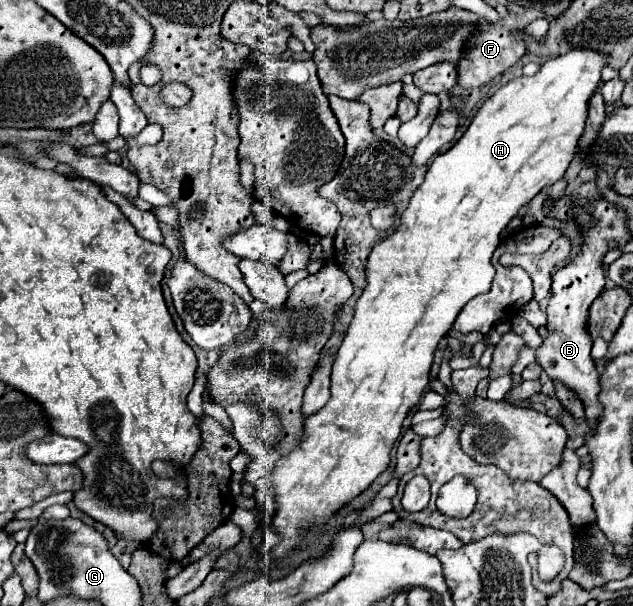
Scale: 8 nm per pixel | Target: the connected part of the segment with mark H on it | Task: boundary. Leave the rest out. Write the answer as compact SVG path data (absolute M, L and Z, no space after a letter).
M570 50L562 56L556 56L556 58L550 58L546 60L540 70L534 74L534 76L520 76L520 78L514 78L510 80L508 84L504 84L500 90L496 90L484 104L482 108L476 112L472 124L468 126L468 130L464 132L464 136L444 154L438 154L432 162L432 166L428 168L426 172L426 180L424 184L414 192L408 208L404 210L402 214L402 224L398 226L398 230L394 234L390 234L386 240L382 242L376 242L370 256L368 256L368 262L366 262L366 278L368 278L368 286L364 288L362 296L358 298L356 302L356 312L354 312L354 318L346 330L346 336L344 336L344 342L338 350L338 356L334 360L334 366L332 366L332 396L328 400L328 404L324 408L320 408L320 412L316 412L316 416L310 416L308 418L308 424L304 424L304 440L302 444L292 450L290 454L286 454L280 464L276 464L276 468L272 470L272 476L270 476L270 482L274 486L274 494L276 494L276 516L274 516L274 522L272 526L282 534L282 542L278 544L278 548L274 548L272 552L264 553L262 560L264 564L274 564L276 560L280 558L286 558L290 550L294 548L300 548L306 544L306 540L302 540L302 526L310 524L310 522L318 522L318 524L324 524L324 520L338 508L342 508L348 500L352 500L354 496L358 496L362 490L366 490L374 478L386 470L386 466L390 464L390 448L394 446L394 442L398 440L400 436L400 430L402 430L402 420L406 418L408 410L414 408L420 400L420 394L424 390L424 386L428 384L428 372L430 372L430 366L432 366L432 360L434 360L434 350L438 346L438 342L442 340L442 336L452 328L458 312L478 294L484 294L488 292L492 280L494 280L494 266L492 266L492 254L498 246L498 236L500 232L506 228L506 224L518 214L518 210L530 202L544 186L550 186L554 182L558 182L564 172L568 170L574 154L576 154L576 148L578 148L578 140L580 136L584 134L584 128L586 128L586 118L588 118L588 102L594 94L594 90L600 86L602 82L602 68L608 66L608 54L606 52L596 52L596 50Z

